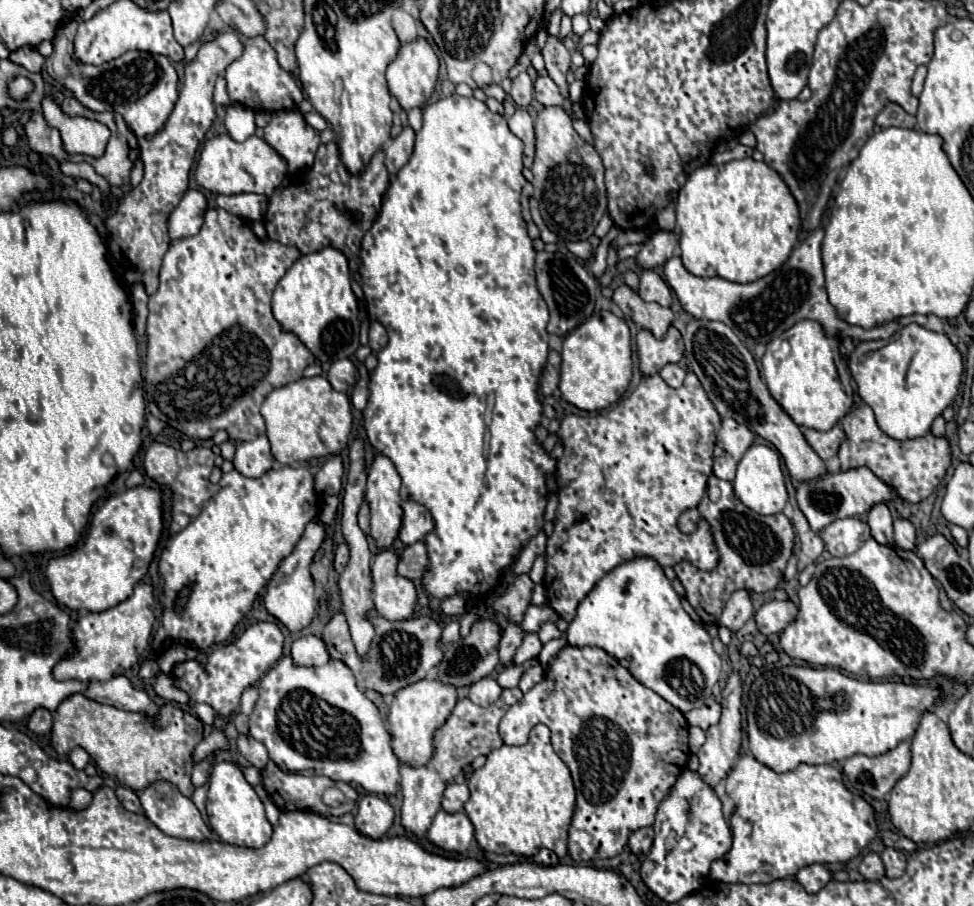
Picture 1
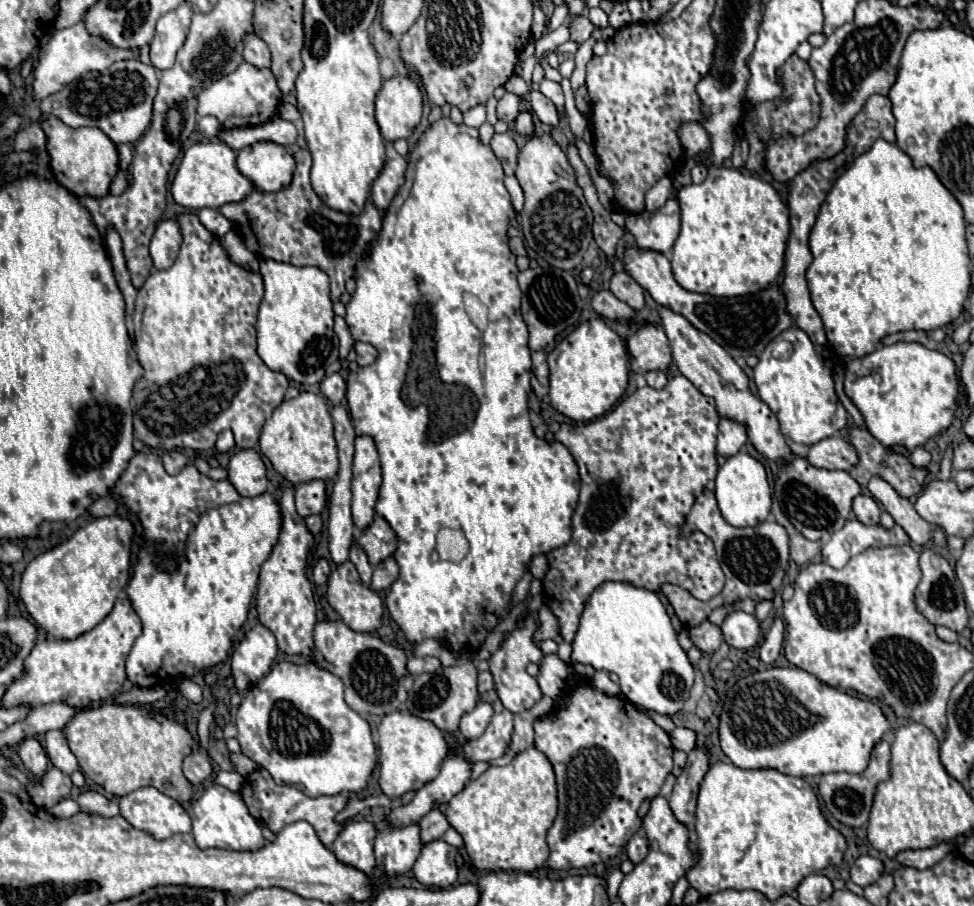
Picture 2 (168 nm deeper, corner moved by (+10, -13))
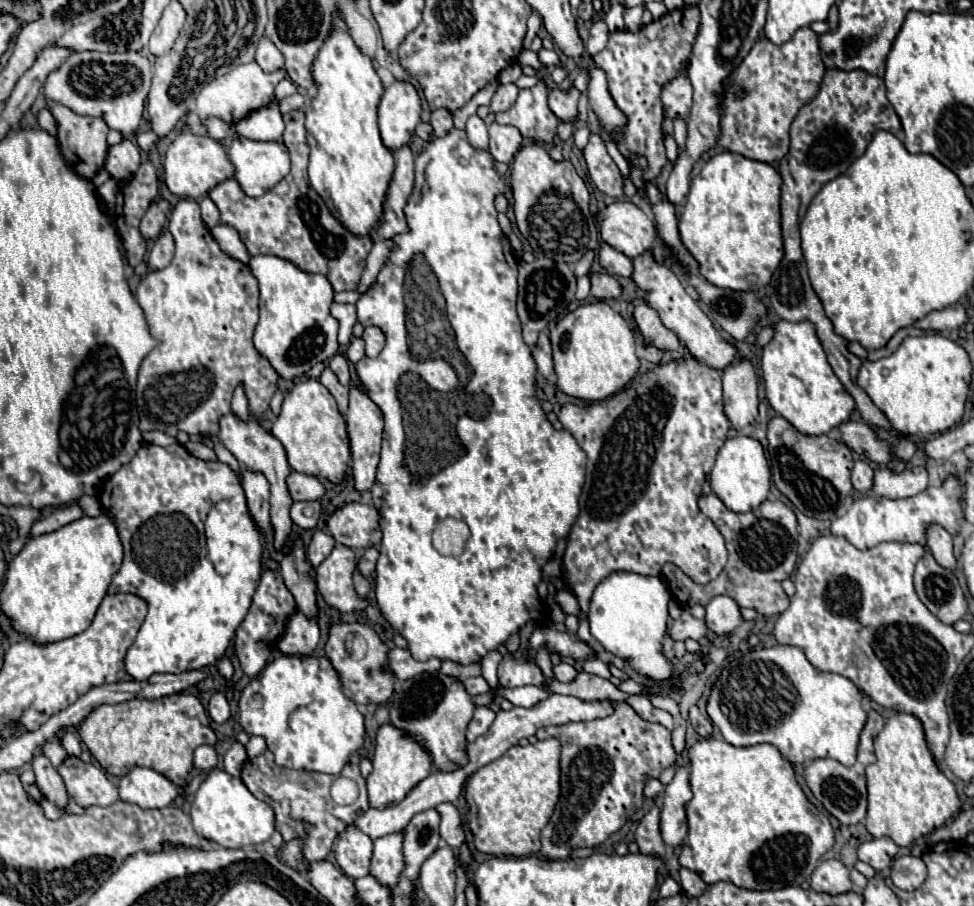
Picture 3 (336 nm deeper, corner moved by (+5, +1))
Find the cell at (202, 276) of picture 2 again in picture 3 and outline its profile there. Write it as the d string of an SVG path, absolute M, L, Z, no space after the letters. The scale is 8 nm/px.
M179 200L171 212L169 228L175 240L175 256L165 270L149 272L137 286L137 304L145 312L151 336L159 342L141 362L137 376L137 412L141 430L161 430L169 436L177 432L209 434L219 432L219 416L231 410L231 396L237 382L245 384L249 410L261 416L277 390L277 372L253 346L253 330L259 320L259 288L247 264L221 252L211 232L201 220L195 200Z

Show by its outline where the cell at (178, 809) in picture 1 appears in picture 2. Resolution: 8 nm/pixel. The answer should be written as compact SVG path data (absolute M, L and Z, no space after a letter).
M140 788L134 790L128 796L120 798L120 814L138 830L148 832L150 836L154 836L156 840L166 840L178 832L190 832L192 830L192 820L186 814L186 810L172 800L170 796L158 792L156 788Z

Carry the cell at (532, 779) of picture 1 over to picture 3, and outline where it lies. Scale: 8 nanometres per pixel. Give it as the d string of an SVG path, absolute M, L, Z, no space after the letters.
M557 738L539 740L529 746L513 746L467 780L469 828L479 852L517 858L539 852L539 832L549 822L560 796L560 754Z

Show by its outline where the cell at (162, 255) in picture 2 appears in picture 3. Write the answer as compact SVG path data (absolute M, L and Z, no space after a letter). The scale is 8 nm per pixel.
M163 232L155 240L155 244L153 244L151 252L149 252L149 260L147 260L149 270L163 270L163 268L167 268L171 258L173 258L173 252L175 252L173 236L169 232Z

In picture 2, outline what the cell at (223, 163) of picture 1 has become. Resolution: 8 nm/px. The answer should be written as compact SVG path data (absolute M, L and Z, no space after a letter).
M220 140L210 142L198 142L184 150L184 158L180 162L180 168L172 182L172 196L178 204L186 208L220 208L230 202L242 202L250 192L254 192L254 184L238 172L238 166L234 164L236 152L228 148Z

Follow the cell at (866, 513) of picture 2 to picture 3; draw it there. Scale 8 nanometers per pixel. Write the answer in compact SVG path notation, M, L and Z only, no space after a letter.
M857 460L855 462L855 468L853 468L853 474L851 474L851 484L857 492L871 492L871 486L873 486L873 468L865 462L865 460Z

